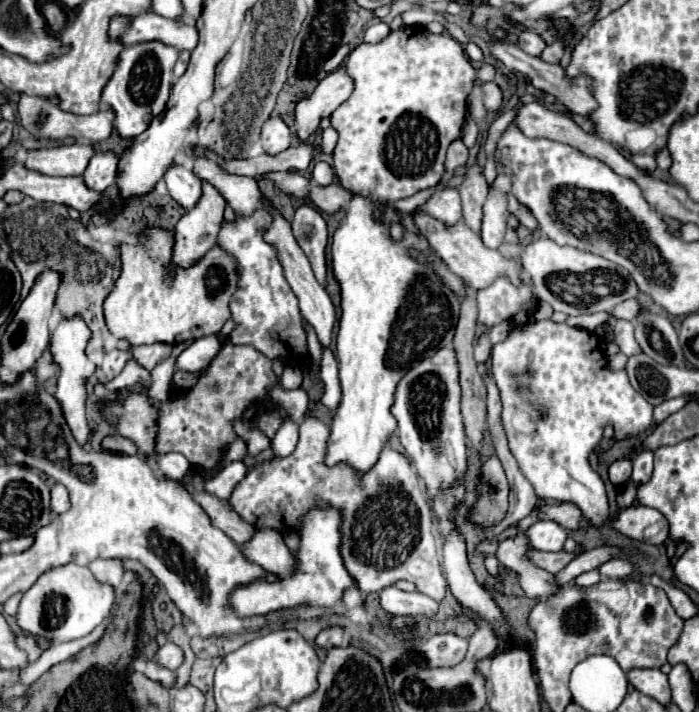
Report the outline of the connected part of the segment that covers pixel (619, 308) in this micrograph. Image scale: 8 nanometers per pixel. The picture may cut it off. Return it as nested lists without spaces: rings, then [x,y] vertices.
[[[630,299],[630,301],[624,301],[622,305],[616,305],[616,307],[614,307],[614,311],[612,311],[612,315],[614,315],[616,319],[634,321],[634,319],[638,317],[638,313],[640,313],[640,311],[642,311],[642,307],[638,305],[638,301]]]

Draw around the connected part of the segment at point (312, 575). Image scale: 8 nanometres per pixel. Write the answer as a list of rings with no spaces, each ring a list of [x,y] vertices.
[[[316,509],[300,519],[300,549],[296,551],[296,573],[292,577],[280,579],[276,583],[256,581],[246,587],[238,587],[230,595],[230,605],[238,617],[266,615],[276,609],[290,609],[296,605],[314,607],[334,607],[340,603],[344,589],[352,587],[344,561],[340,557],[340,511],[336,509]]]

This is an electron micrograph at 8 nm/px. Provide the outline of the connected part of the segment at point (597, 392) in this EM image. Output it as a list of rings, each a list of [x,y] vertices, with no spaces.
[[[552,319],[532,321],[510,331],[510,335],[492,347],[492,375],[502,397],[502,425],[508,437],[508,447],[516,457],[520,471],[534,485],[542,499],[572,501],[582,513],[600,527],[608,521],[610,509],[606,489],[590,467],[588,459],[602,439],[606,425],[614,427],[616,441],[626,437],[640,437],[652,425],[652,405],[630,385],[626,371],[612,371],[604,353],[604,339],[586,329],[570,327],[568,323],[554,323]]]

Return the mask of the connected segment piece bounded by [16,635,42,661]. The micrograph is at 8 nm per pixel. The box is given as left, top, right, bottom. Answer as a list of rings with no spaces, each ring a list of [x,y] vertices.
[[[16,637],[16,641],[18,641],[18,645],[30,655],[30,661],[36,661],[38,657],[40,657],[40,653],[42,653],[42,649],[36,645],[36,639],[34,637]]]

